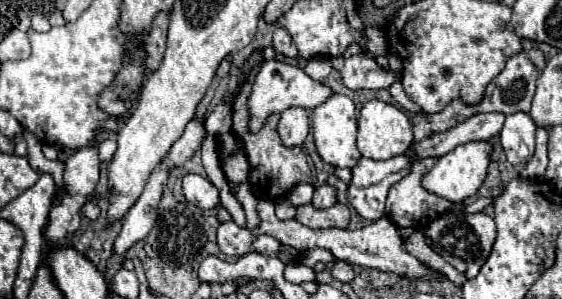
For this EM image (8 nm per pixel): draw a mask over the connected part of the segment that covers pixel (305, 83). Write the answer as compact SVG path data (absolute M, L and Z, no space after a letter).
M265 61L253 81L253 91L249 95L249 131L259 131L265 125L265 119L269 115L281 113L283 109L289 107L303 107L303 109L315 109L317 105L321 105L327 97L331 95L331 89L325 87L323 83L313 81L303 69L293 67L293 65L285 65L281 61Z

